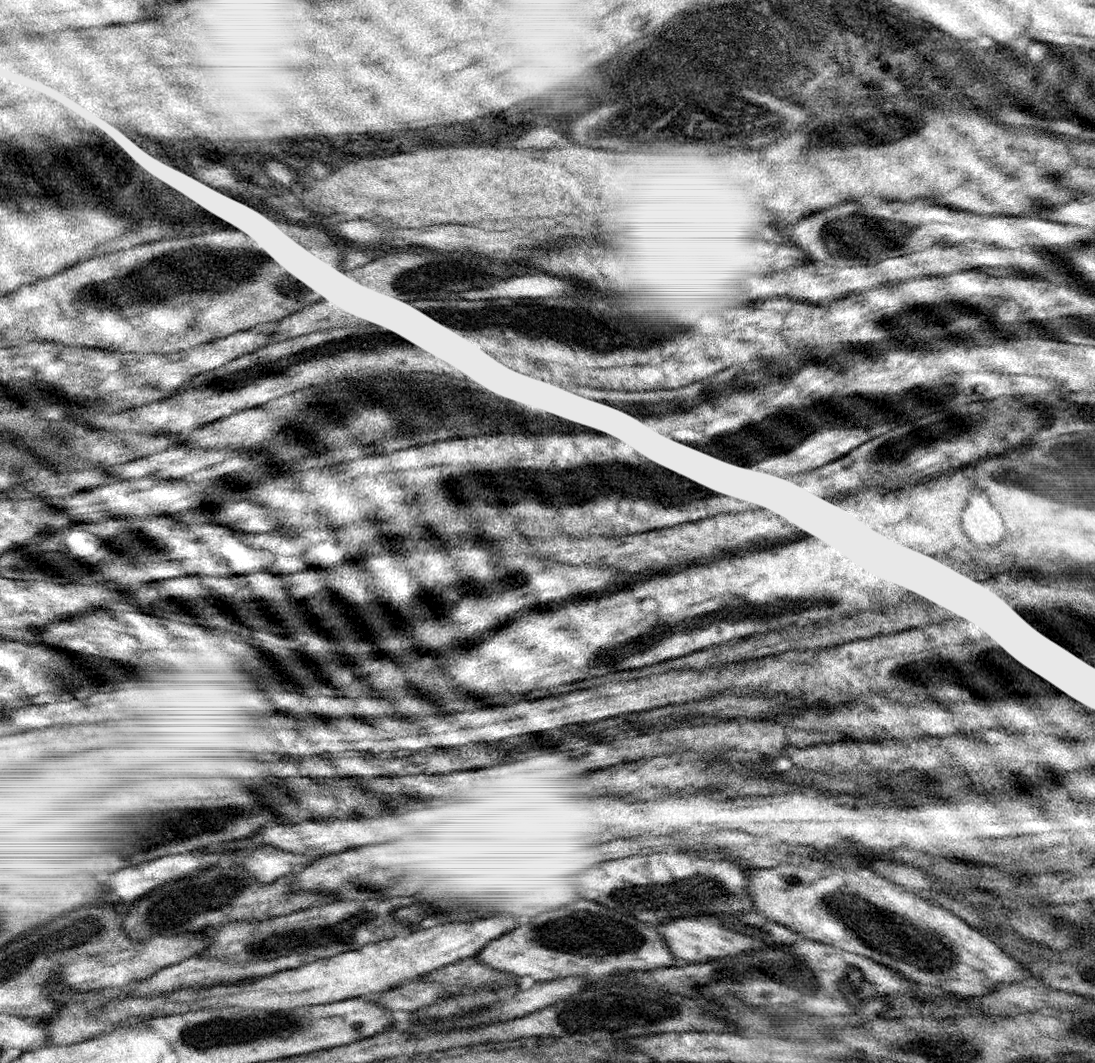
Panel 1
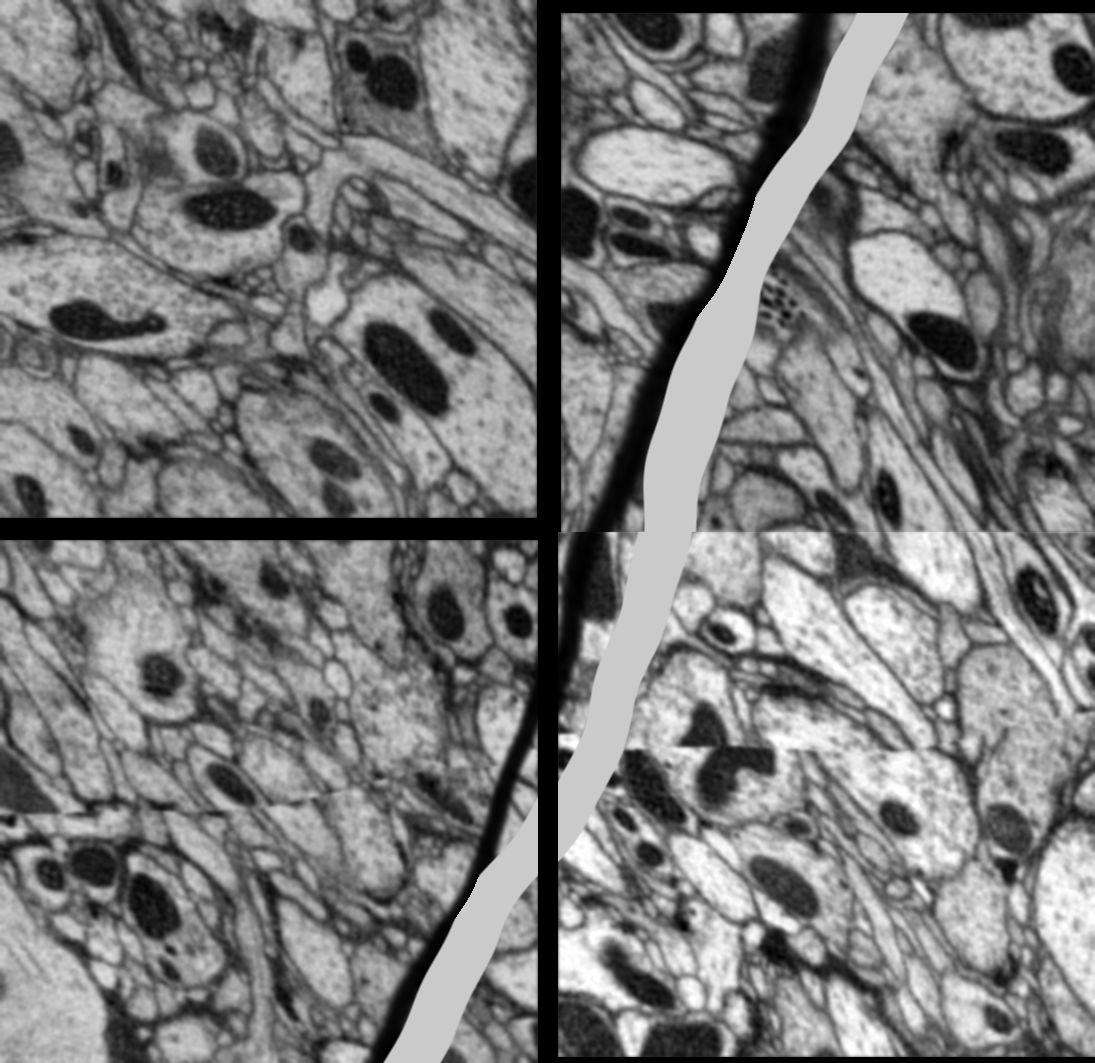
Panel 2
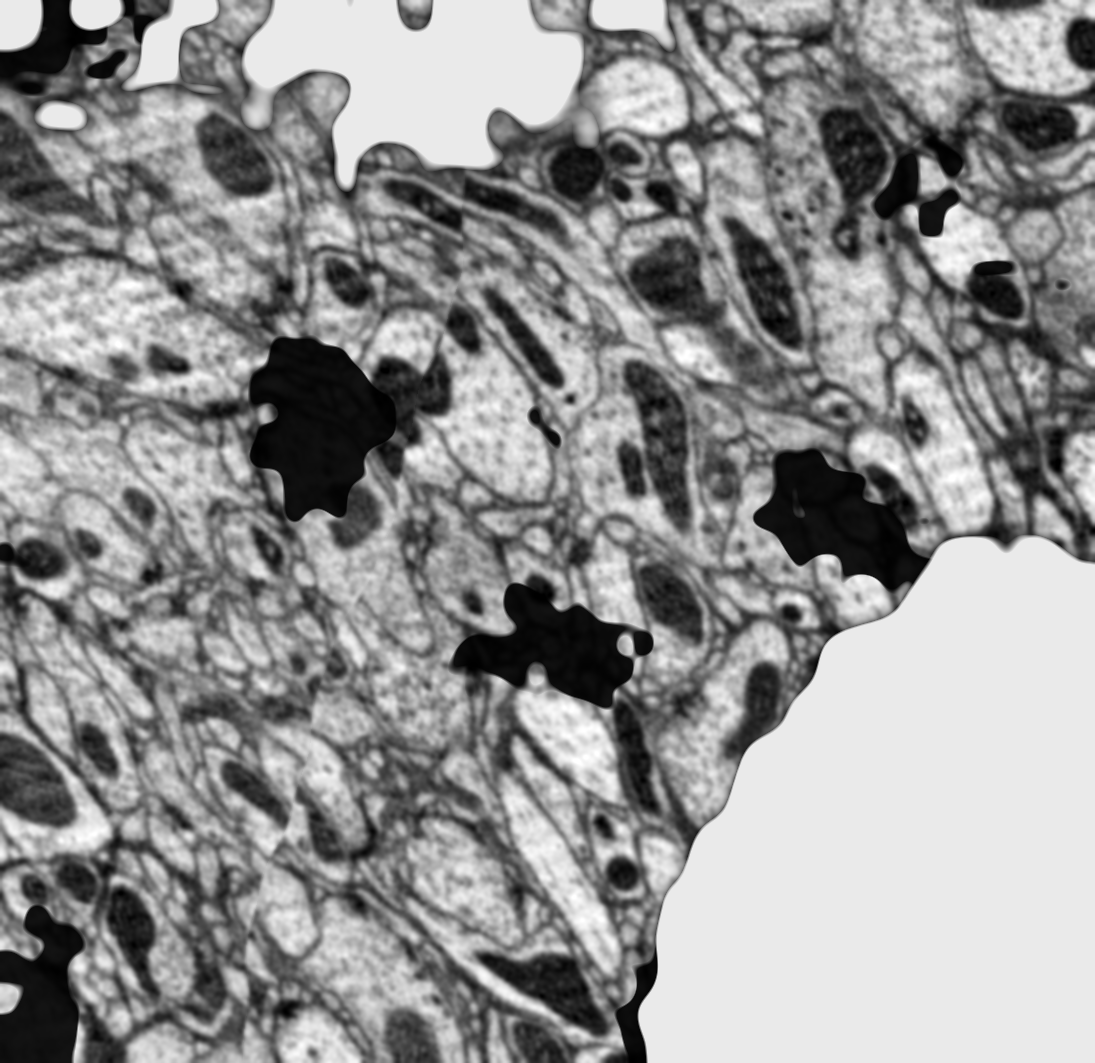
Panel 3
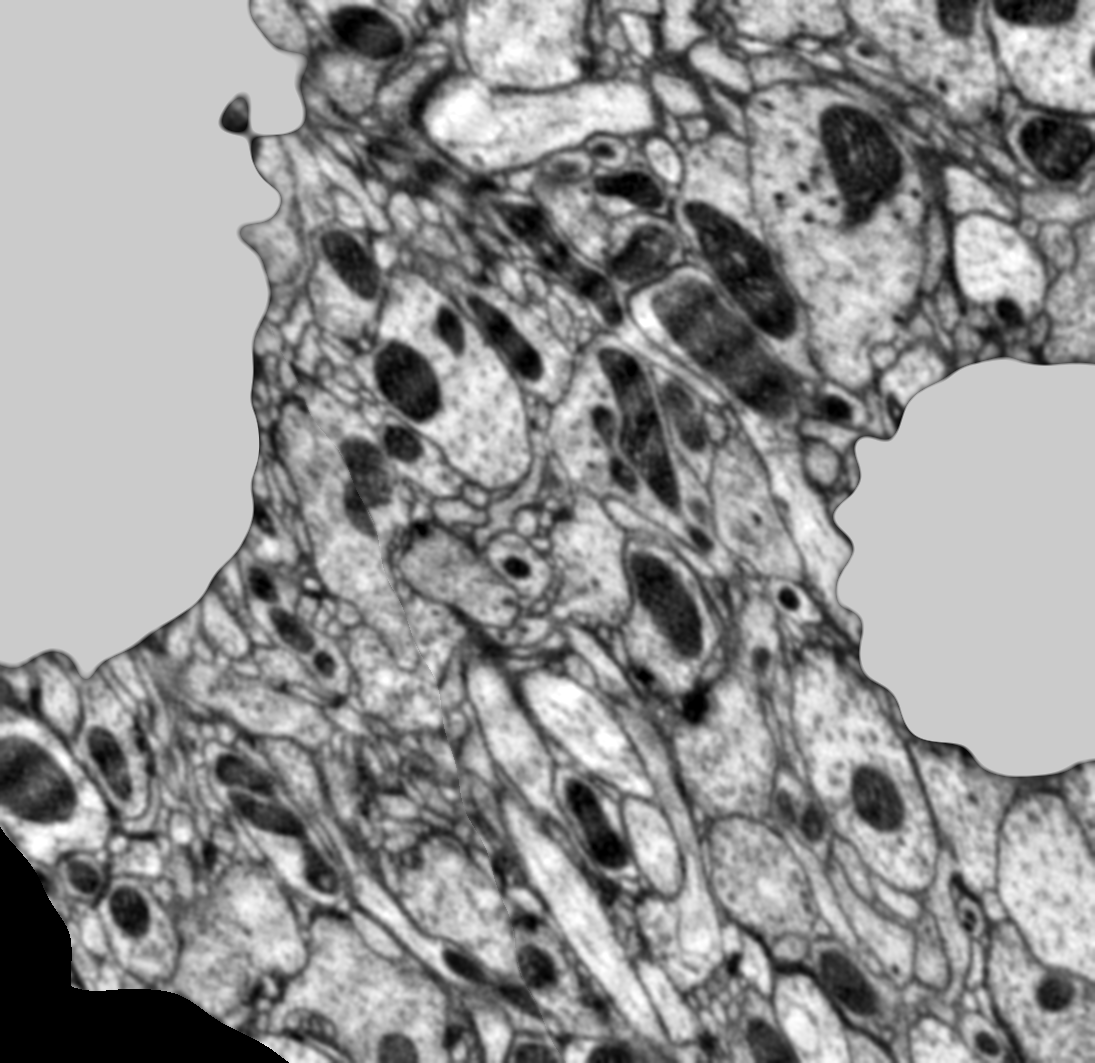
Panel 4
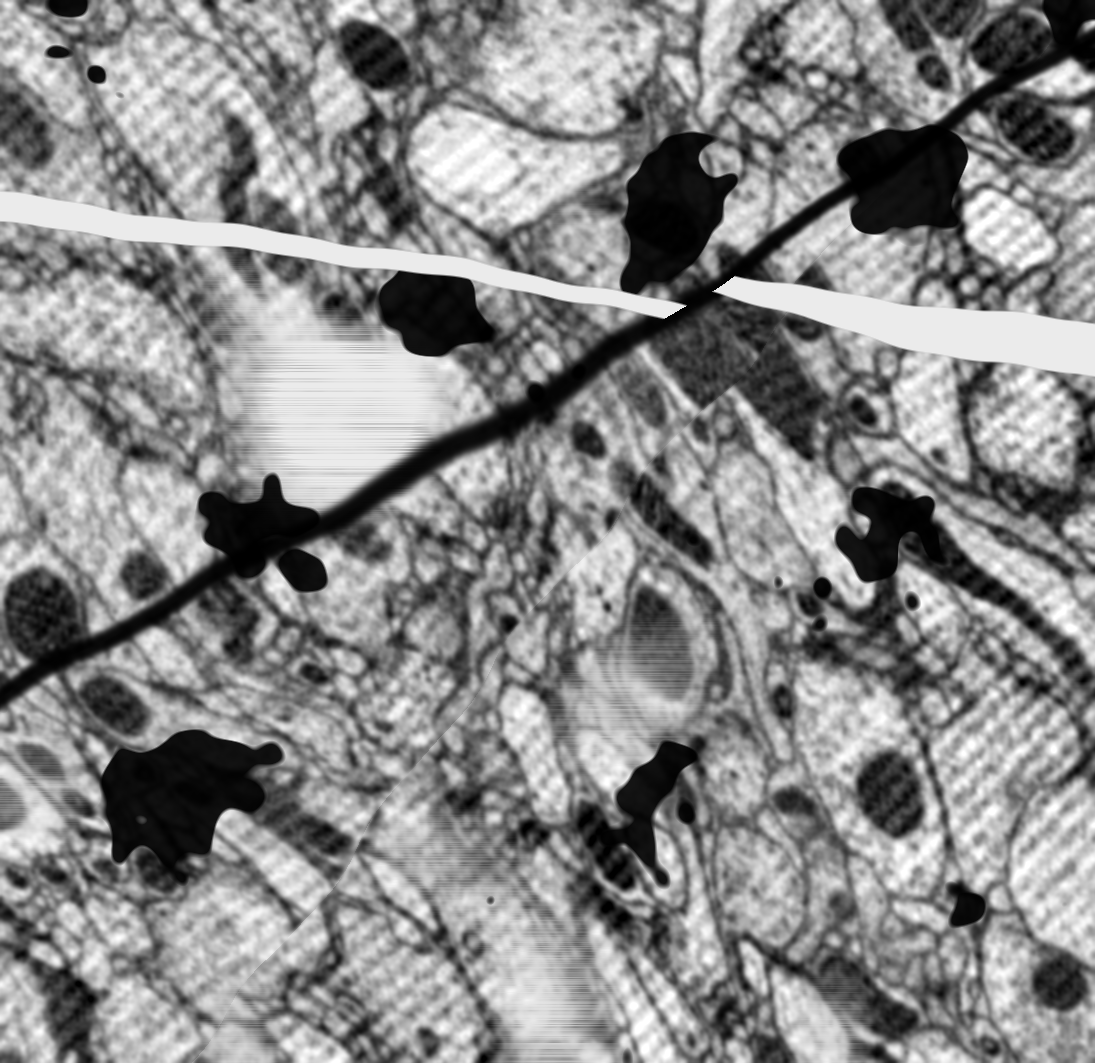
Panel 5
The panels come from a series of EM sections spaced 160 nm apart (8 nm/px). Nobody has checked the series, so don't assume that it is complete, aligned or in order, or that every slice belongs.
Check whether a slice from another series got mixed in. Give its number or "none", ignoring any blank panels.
1

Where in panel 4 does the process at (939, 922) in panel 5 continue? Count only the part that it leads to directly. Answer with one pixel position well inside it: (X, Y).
(898, 903)

